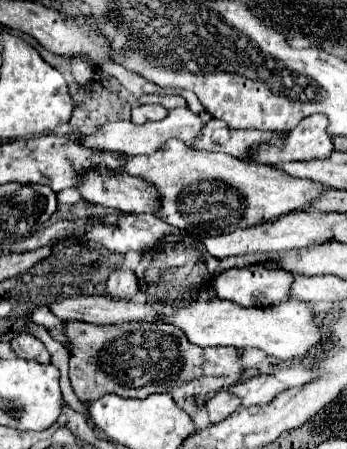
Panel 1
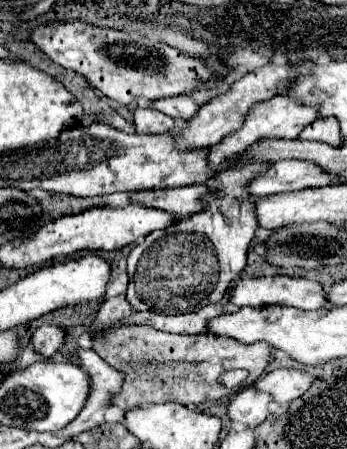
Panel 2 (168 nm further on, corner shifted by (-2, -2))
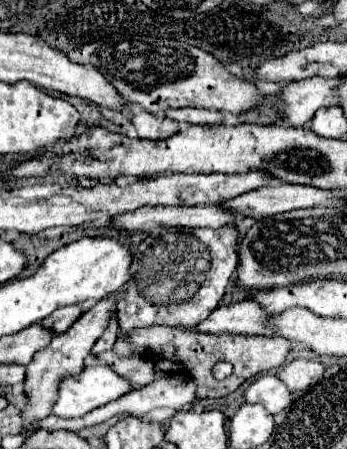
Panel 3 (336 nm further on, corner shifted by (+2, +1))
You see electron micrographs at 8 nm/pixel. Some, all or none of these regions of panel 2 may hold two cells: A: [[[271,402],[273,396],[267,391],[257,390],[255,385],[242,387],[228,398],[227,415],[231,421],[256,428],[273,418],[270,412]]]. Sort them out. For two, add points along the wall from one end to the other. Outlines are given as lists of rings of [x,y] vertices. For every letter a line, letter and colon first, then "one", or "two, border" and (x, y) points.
A: one

